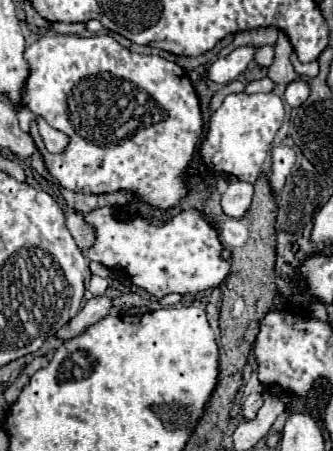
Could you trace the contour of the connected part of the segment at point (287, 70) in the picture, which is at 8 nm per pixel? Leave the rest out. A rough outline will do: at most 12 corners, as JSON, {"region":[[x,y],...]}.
{"region":[[286,34],[274,46],[274,62],[268,68],[276,84],[292,84],[302,78],[290,64]]}

